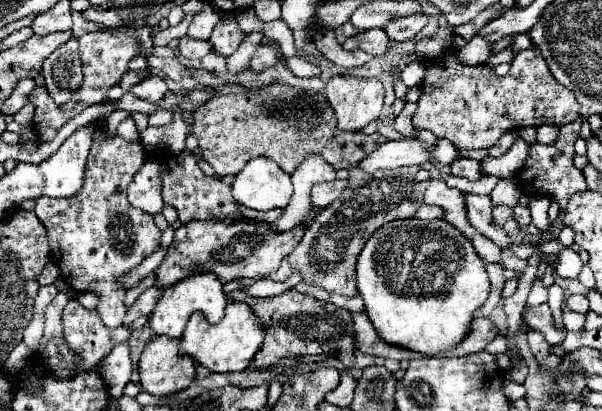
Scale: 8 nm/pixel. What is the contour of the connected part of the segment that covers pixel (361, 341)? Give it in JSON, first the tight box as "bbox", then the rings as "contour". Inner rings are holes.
{"bbox":[352,312,420,360],"contour":[[[352,312],[354,318],[354,338],[356,338],[356,348],[364,354],[372,354],[372,356],[380,356],[380,358],[394,358],[394,360],[412,360],[412,358],[420,358],[420,354],[410,352],[410,350],[402,350],[398,346],[390,346],[386,344],[378,332],[374,330],[372,322],[368,320],[366,312]]]}

